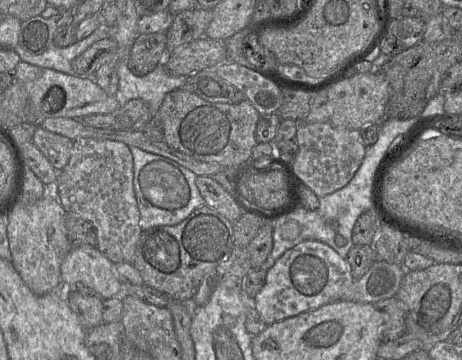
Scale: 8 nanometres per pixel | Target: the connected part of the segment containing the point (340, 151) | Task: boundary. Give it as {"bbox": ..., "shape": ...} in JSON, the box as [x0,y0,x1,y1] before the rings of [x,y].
{"bbox":[291,122,366,198],"shape":[[[298,122],[298,153],[291,163],[294,173],[319,198],[346,186],[360,167],[366,152],[360,130],[338,129],[330,122]]]}

